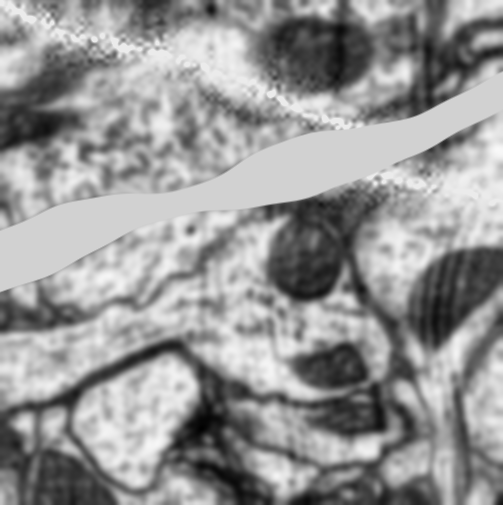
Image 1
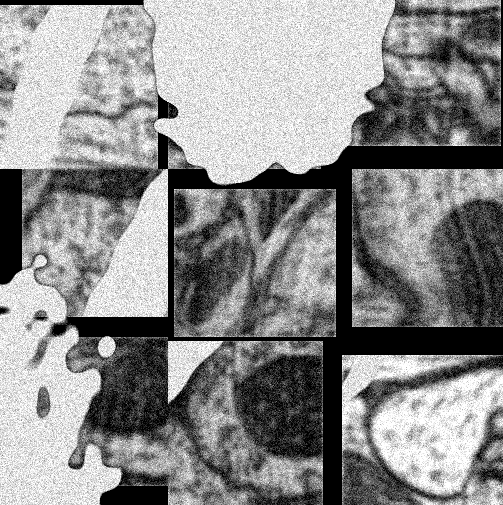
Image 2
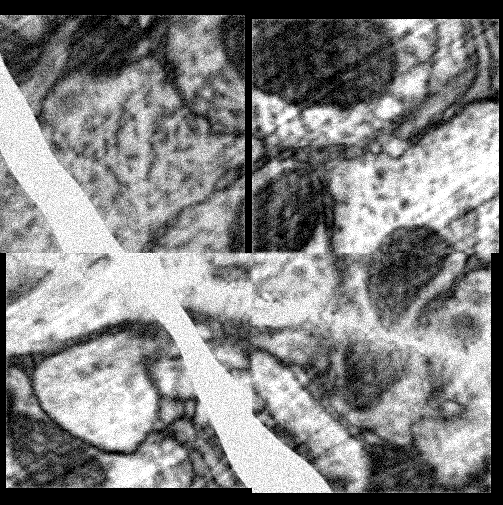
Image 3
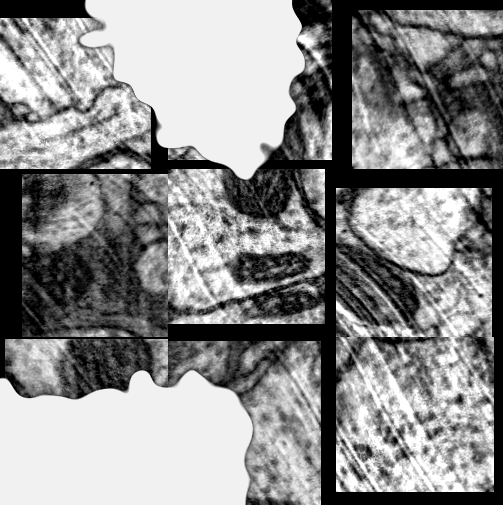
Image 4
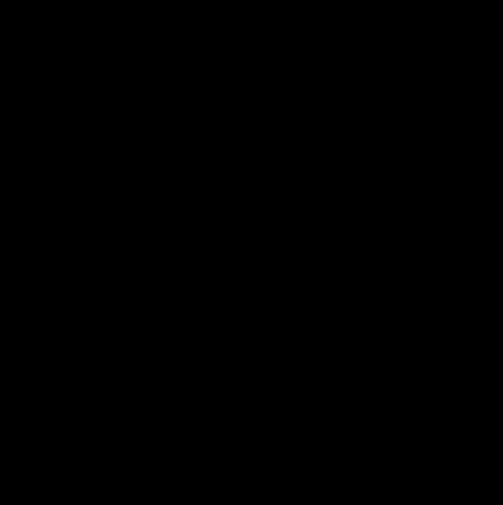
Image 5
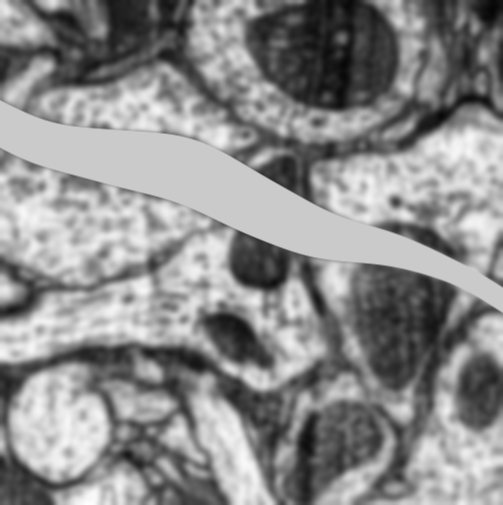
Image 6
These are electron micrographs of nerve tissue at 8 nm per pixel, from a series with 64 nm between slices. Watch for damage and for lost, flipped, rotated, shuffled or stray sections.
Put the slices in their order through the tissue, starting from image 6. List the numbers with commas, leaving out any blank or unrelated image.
6, 3, 2, 4, 1

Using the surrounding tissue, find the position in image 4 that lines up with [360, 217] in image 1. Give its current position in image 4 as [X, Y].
[310, 130]

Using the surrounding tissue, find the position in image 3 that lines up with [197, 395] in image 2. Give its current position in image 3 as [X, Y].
[179, 26]

